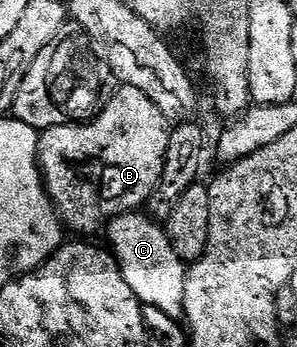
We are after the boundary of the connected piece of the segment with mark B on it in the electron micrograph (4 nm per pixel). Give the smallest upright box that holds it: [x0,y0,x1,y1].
[38,85,171,237]

